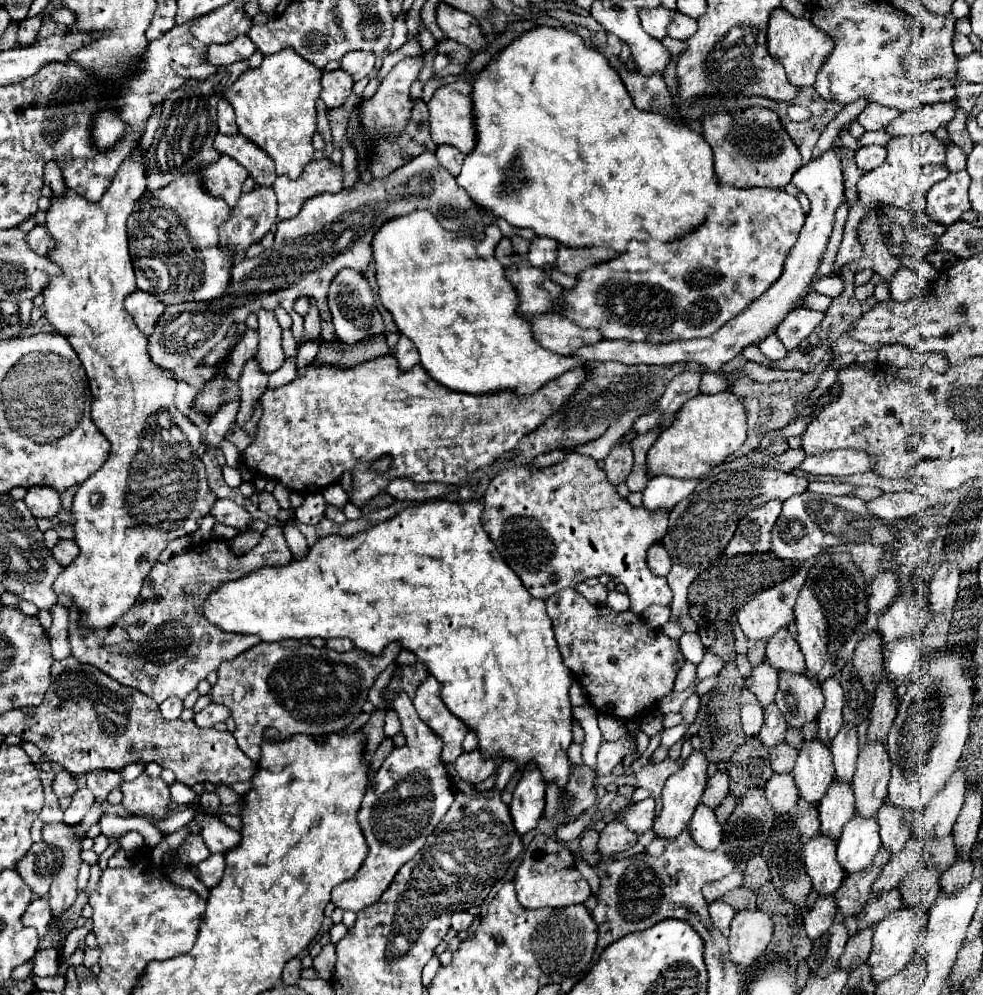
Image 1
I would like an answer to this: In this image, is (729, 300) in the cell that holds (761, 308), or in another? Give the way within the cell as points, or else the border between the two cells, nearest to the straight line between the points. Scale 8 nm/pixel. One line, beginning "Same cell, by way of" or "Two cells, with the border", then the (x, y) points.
Two cells, with the border (722, 327), (726, 326), (730, 319), (741, 315), (742, 311), (745, 311), (750, 306), (750, 303), (759, 299), (774, 284)

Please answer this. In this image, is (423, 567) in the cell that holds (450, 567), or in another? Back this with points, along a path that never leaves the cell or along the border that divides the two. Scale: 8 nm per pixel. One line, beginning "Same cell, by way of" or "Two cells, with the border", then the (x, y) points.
Same cell, by way of (439, 577)

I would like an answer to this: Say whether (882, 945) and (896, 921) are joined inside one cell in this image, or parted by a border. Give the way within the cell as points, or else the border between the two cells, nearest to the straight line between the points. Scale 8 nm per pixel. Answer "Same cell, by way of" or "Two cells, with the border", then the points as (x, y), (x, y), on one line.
Same cell, by way of (888, 941)

